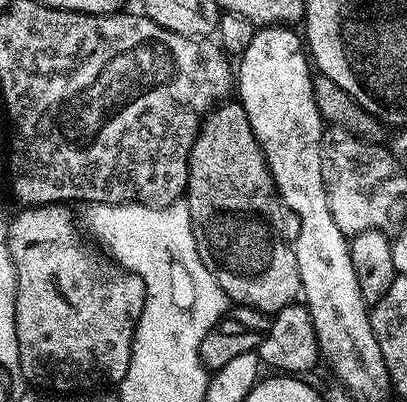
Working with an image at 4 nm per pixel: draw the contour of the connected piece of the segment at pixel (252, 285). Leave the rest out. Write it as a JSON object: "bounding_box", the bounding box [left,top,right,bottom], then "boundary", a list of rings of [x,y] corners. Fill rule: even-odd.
{"bounding_box":[185,102,300,313],"boundary":[[[227,102],[211,107],[203,116],[199,133],[191,145],[191,154],[187,157],[185,202],[191,218],[193,241],[205,269],[213,273],[217,285],[225,289],[232,304],[274,313],[300,298],[297,257],[289,235],[283,232],[283,201],[276,192],[267,158],[251,131],[249,117],[242,103]]]}

